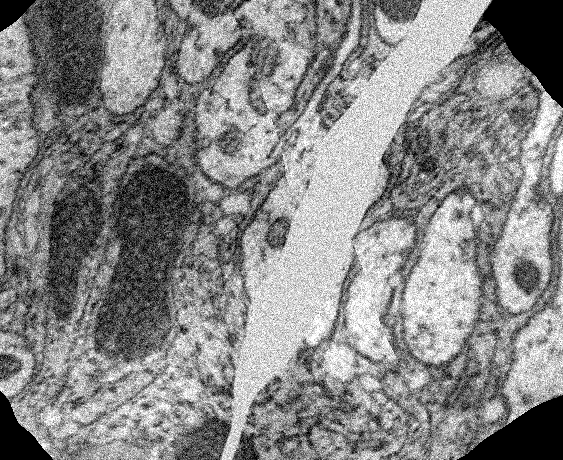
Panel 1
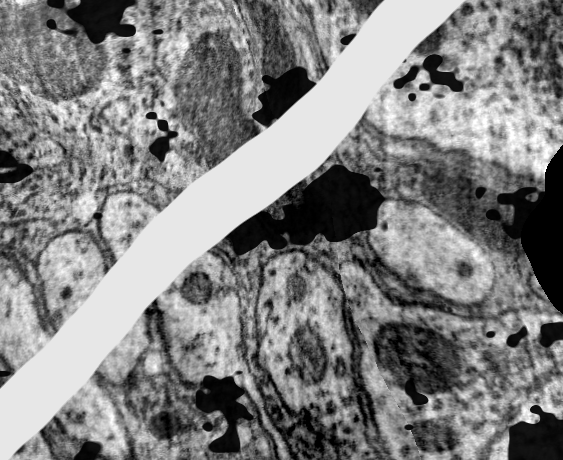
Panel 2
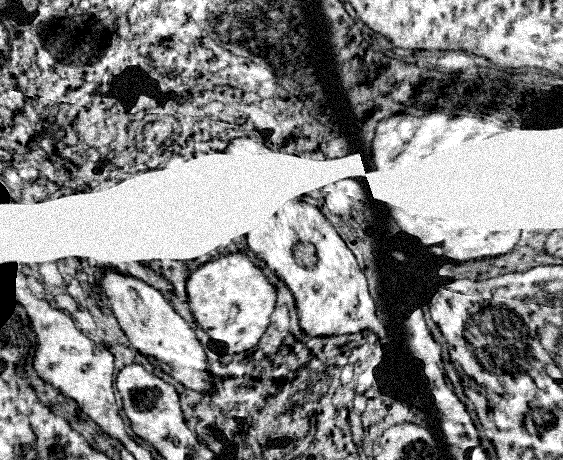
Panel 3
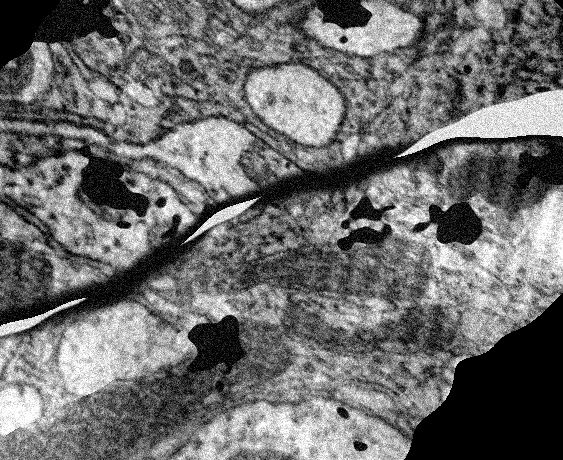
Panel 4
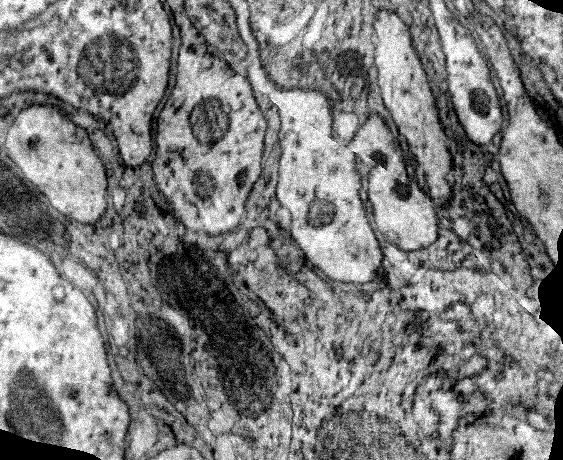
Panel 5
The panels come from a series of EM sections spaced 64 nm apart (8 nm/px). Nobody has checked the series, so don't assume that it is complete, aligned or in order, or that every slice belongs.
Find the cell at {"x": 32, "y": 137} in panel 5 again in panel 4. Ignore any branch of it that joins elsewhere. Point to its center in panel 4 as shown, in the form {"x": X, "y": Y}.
{"x": 110, "y": 352}

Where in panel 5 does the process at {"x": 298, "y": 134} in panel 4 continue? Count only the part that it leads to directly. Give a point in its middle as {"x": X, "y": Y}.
{"x": 405, "y": 217}

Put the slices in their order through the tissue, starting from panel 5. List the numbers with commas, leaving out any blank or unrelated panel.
5, 2, 1, 3, 4

